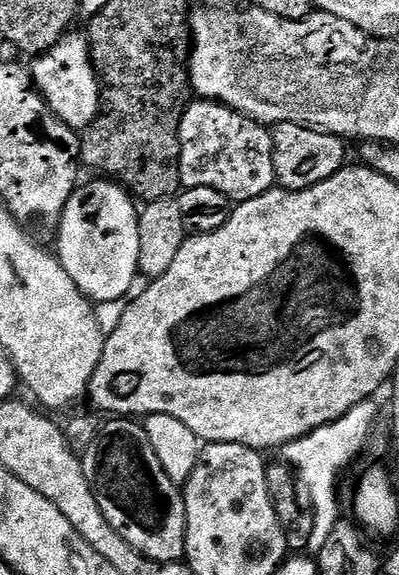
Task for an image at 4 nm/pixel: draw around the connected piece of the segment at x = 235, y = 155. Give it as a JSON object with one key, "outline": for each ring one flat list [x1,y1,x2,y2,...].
{"outline":[[210,99,188,103,179,126,179,181,184,188,217,189,236,204,261,197,277,183,270,130,224,103,212,103]]}

